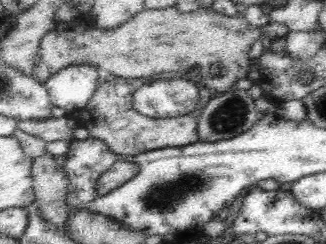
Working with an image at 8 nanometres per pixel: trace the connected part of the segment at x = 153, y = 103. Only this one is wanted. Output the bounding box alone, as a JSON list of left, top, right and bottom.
[134,76,201,117]

